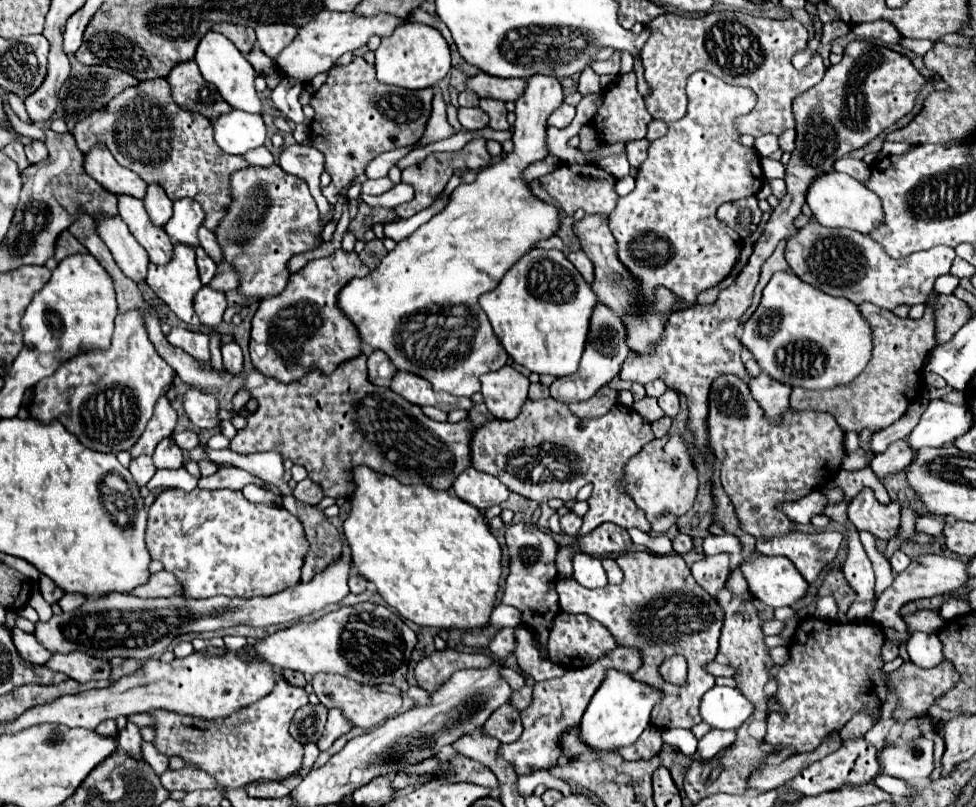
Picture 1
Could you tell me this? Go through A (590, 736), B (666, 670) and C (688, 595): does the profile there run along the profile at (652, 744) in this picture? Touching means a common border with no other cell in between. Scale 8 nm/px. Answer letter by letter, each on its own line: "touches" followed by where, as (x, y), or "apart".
A: touches (635, 741)
B: apart
C: touches (655, 726)

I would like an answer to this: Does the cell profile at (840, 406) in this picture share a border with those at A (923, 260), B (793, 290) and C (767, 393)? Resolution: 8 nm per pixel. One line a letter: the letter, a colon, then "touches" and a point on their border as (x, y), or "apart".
A: touches (876, 305)
B: touches (860, 372)
C: touches (789, 397)

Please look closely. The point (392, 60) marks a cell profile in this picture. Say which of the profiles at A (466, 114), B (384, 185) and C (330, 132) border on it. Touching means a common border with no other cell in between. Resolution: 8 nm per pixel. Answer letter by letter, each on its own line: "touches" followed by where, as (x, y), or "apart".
A: apart
B: apart
C: touches (397, 85)

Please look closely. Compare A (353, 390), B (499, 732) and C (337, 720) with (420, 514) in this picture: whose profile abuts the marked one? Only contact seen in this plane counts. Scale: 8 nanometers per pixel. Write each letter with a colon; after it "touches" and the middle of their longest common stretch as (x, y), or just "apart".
A: touches (392, 477)
B: apart
C: apart

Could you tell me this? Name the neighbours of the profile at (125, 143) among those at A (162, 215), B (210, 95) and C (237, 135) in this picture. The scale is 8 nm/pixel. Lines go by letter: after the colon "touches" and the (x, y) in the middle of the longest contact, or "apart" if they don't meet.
A: touches (163, 190)
B: touches (182, 107)
C: touches (220, 147)

